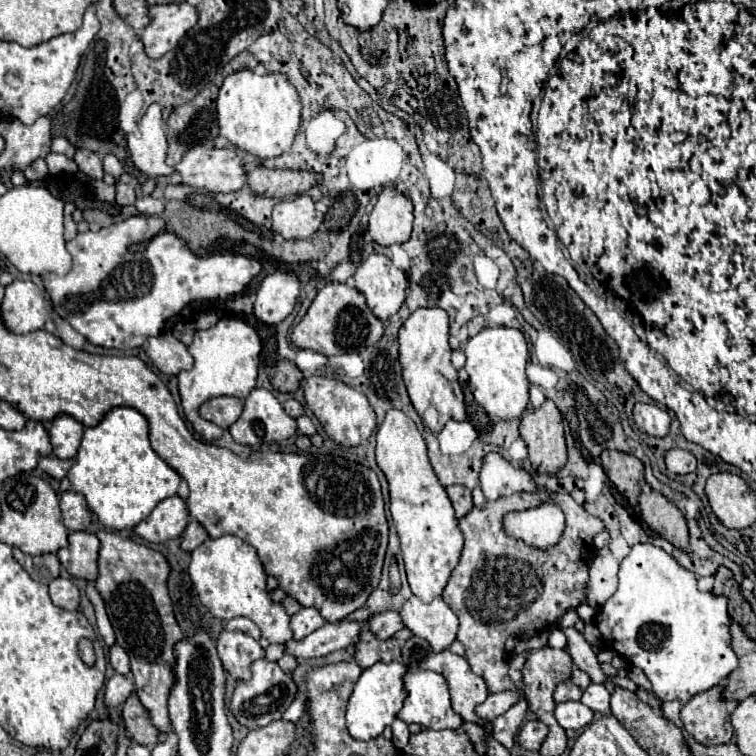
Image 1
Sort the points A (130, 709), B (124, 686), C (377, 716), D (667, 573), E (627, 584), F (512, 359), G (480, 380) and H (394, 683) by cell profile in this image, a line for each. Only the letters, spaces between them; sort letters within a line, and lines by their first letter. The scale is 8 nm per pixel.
A
B
C H
D E
F G

